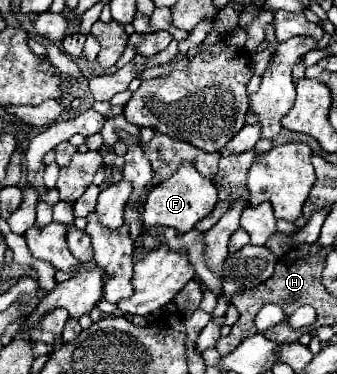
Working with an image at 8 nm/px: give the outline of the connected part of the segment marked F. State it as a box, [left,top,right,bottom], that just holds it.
[144,162,218,234]

